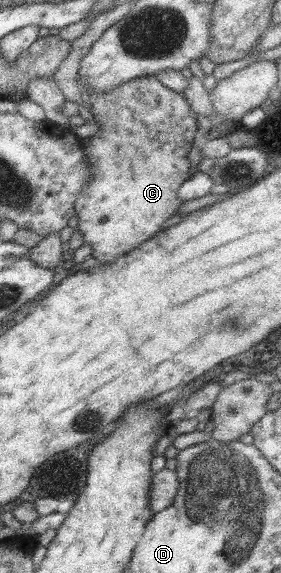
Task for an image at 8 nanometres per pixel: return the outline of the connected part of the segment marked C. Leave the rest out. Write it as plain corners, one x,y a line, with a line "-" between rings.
143,75
127,83
114,86
109,90
91,91
90,111
94,116
98,130
94,136
79,138
87,156
87,166
92,181
83,186
75,201
76,215
79,216
75,229
82,232
84,242
91,244
93,252
100,264
119,258
145,243
148,238
161,232
163,222
181,206
177,194
179,188
190,176
191,165
187,154
193,146
193,138
198,132
196,112
191,108
182,93
175,92
166,86
156,75

